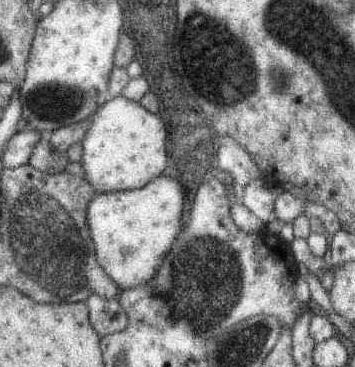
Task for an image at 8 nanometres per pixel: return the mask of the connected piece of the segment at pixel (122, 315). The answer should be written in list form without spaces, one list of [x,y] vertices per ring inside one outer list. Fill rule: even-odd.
[[[96,293],[87,297],[85,304],[89,309],[89,320],[98,335],[110,335],[124,331],[129,319],[118,298],[102,299]]]

